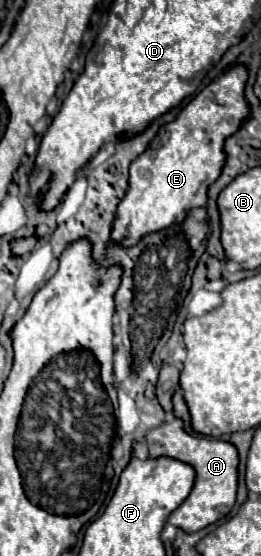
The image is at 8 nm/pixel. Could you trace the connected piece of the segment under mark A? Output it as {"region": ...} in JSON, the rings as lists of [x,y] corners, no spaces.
{"region":[[[167,419],[159,427],[153,427],[147,433],[149,457],[171,457],[183,461],[195,469],[195,485],[189,497],[169,515],[169,523],[179,527],[185,533],[195,533],[219,519],[223,519],[235,505],[237,495],[237,449],[231,443],[219,439],[205,439],[197,435],[189,435],[183,431],[181,419]]]}

